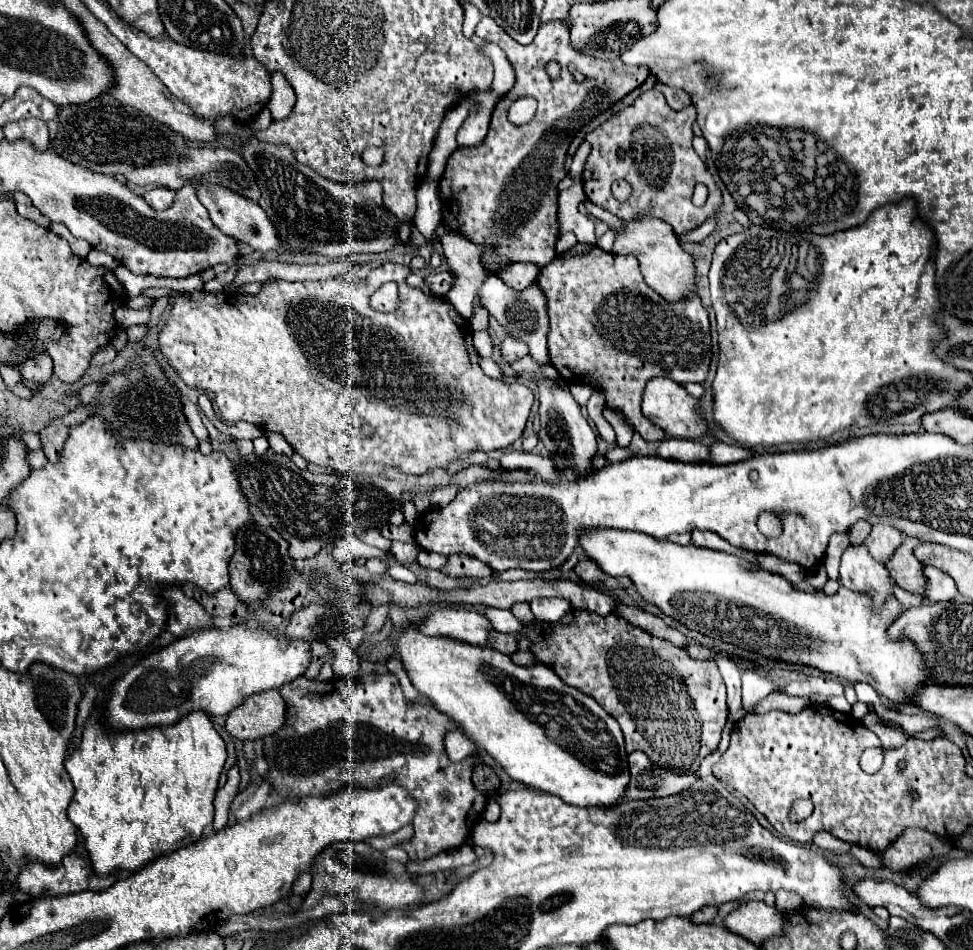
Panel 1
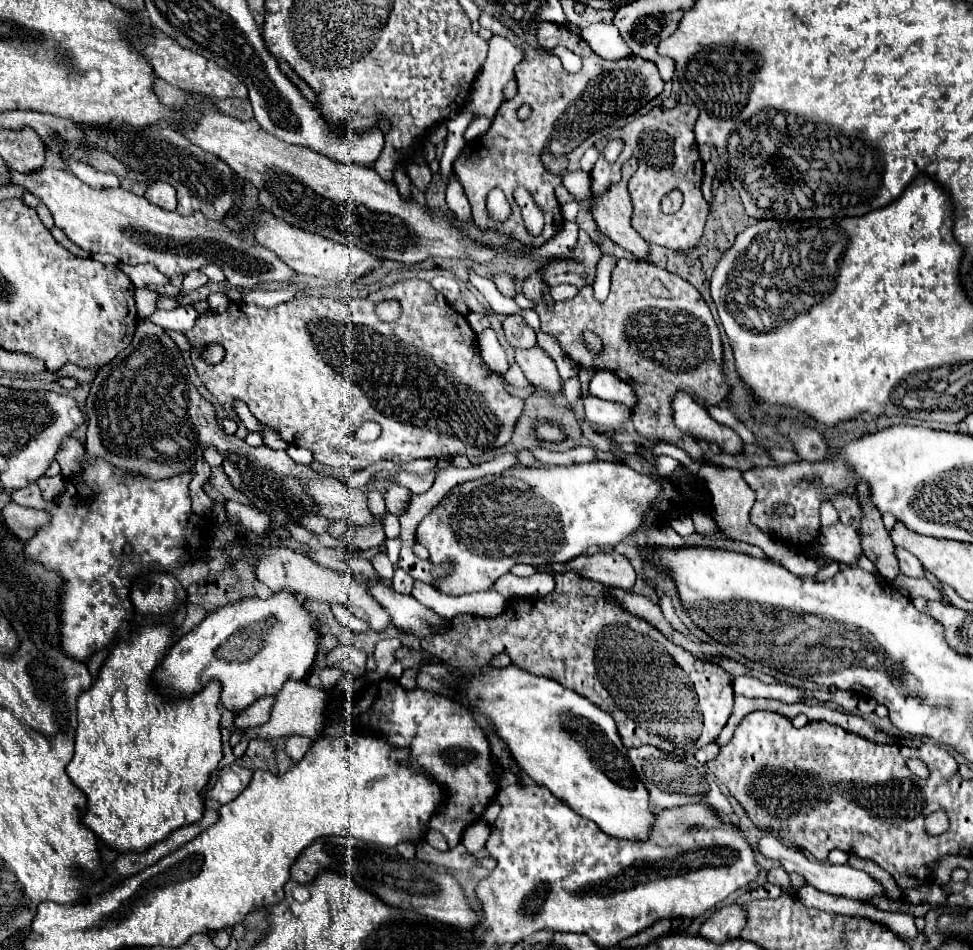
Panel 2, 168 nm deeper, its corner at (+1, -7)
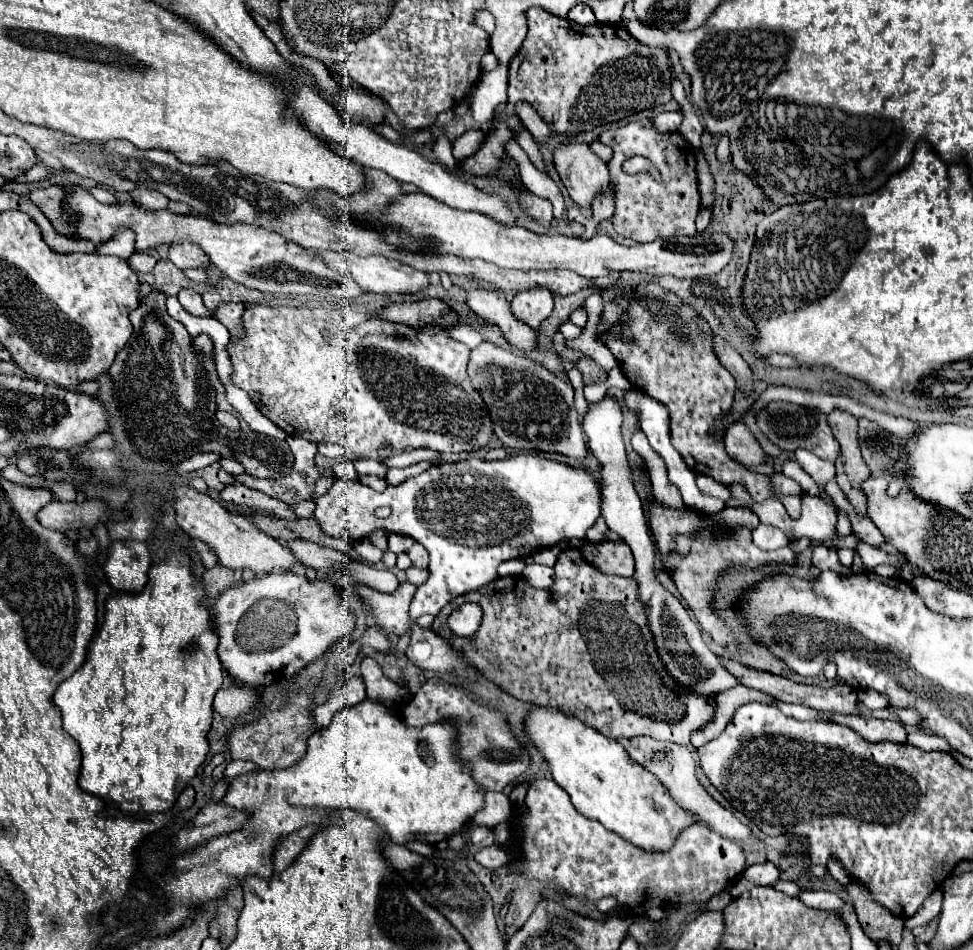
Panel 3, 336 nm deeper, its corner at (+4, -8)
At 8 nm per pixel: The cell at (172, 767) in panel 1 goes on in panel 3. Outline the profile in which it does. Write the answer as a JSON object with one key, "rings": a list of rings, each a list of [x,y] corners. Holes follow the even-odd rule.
{"rings":[[[186,553],[170,555],[170,559],[166,563],[160,563],[160,565],[152,565],[150,567],[148,583],[142,589],[142,593],[136,593],[136,595],[120,593],[118,597],[110,597],[108,603],[106,603],[104,625],[102,625],[100,633],[96,635],[96,639],[90,643],[86,663],[70,679],[66,679],[58,687],[58,691],[54,693],[54,703],[62,709],[64,729],[66,729],[66,733],[72,735],[72,739],[80,745],[80,751],[82,751],[82,765],[80,765],[80,775],[78,775],[80,789],[86,791],[86,793],[94,793],[96,797],[100,797],[106,803],[106,807],[118,809],[118,811],[130,813],[130,815],[138,815],[138,813],[168,813],[168,811],[172,811],[178,795],[188,785],[188,781],[192,781],[196,777],[200,765],[206,761],[206,755],[210,751],[208,731],[210,731],[212,719],[214,719],[212,699],[214,699],[216,691],[222,685],[224,671],[222,671],[222,665],[220,665],[218,655],[216,655],[218,637],[210,629],[210,611],[202,605],[204,591],[200,587],[200,581],[196,581],[192,577],[188,563],[190,563],[190,559],[188,559]],[[192,641],[198,645],[198,651],[186,653],[184,647],[186,647],[186,643],[192,643]]]}

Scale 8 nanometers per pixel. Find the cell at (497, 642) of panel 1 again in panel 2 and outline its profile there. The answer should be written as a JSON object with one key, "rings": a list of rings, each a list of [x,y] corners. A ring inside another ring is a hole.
{"rings":[[[559,572],[555,574],[555,590],[551,594],[543,598],[511,598],[507,608],[493,618],[455,616],[451,630],[421,638],[421,648],[459,670],[483,668],[491,656],[505,652],[521,670],[553,678],[611,714],[625,748],[653,744],[663,752],[695,752],[715,742],[733,710],[731,676],[721,666],[699,660],[669,642],[647,620],[627,612],[609,592],[611,588],[577,572]]]}

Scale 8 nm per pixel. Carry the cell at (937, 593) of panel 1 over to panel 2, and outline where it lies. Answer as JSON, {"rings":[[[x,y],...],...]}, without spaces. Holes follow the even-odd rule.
{"rings":[[[895,546],[895,558],[897,558],[899,568],[901,568],[901,572],[903,572],[905,576],[915,576],[915,578],[925,576],[925,572],[923,572],[923,568],[921,568],[921,562],[919,562],[909,550],[905,550],[905,548],[901,548],[901,546]]]}

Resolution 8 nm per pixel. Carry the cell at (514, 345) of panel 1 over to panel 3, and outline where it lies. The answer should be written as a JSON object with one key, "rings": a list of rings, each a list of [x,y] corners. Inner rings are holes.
{"rings":[[[536,287],[526,293],[516,295],[510,305],[512,305],[512,313],[514,313],[514,317],[518,317],[518,321],[522,321],[522,323],[530,325],[530,329],[538,331],[540,323],[552,313],[554,299],[548,289]]]}

